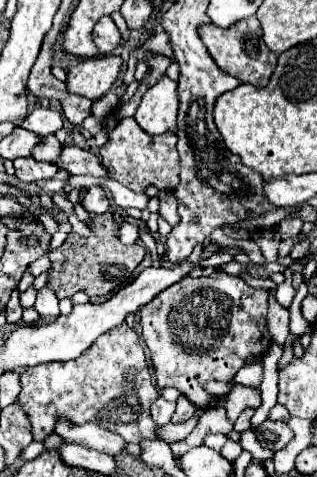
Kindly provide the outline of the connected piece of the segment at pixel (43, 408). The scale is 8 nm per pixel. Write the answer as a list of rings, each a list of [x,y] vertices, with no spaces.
[[[126,323],[98,337],[78,359],[36,365],[26,369],[20,381],[22,391],[18,401],[24,405],[24,413],[32,423],[34,441],[44,441],[52,433],[52,421],[56,421],[56,417],[68,417],[68,421],[76,421],[76,425],[98,423],[120,435],[126,443],[156,439],[156,425],[148,409],[160,395],[150,379],[140,339]]]

